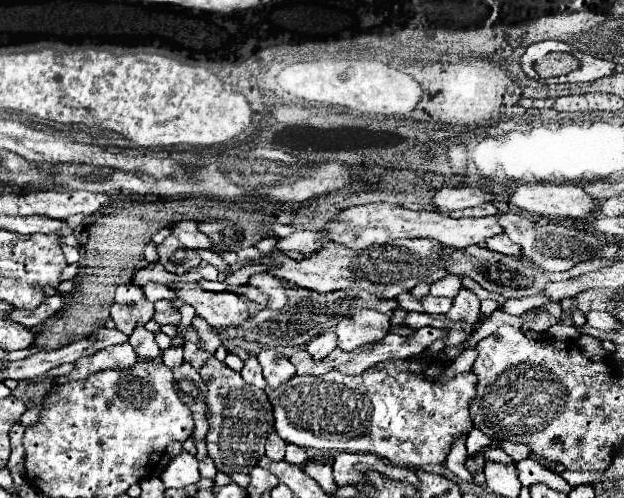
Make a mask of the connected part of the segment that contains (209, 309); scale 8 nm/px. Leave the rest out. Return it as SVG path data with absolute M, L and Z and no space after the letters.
M170 283L178 291L178 297L196 309L196 313L206 319L212 327L230 329L244 325L250 319L250 307L234 293L214 293L204 291L194 283Z

